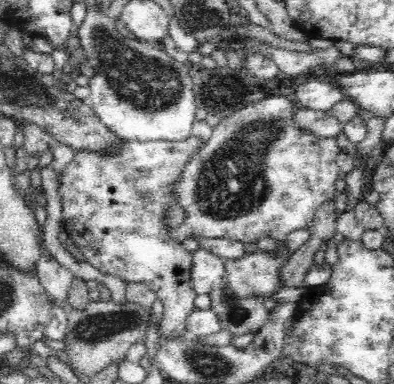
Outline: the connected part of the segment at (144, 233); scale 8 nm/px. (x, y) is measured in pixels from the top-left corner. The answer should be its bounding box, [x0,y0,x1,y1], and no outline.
[56,133,205,338]

